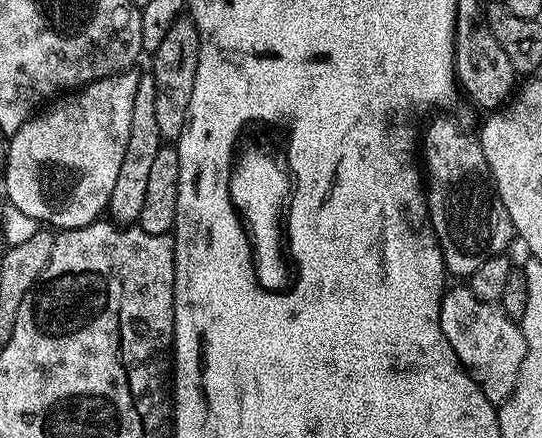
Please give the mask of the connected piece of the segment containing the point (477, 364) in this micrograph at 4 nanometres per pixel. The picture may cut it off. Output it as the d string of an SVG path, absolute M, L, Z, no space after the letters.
M451 286L443 294L440 305L440 329L448 337L448 345L462 362L462 367L472 377L472 381L495 405L506 402L506 398L516 389L520 377L520 365L524 365L526 342L521 326L502 312L498 303L485 303L470 291L469 286Z

